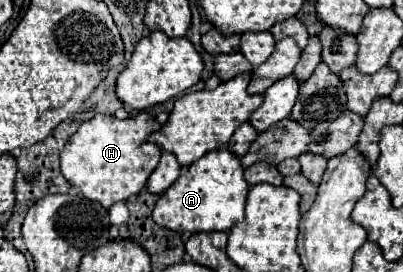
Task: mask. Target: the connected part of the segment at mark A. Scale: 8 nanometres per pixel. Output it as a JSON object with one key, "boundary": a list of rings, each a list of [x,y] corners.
{"boundary":[[[226,148],[208,152],[194,164],[190,164],[180,178],[158,198],[152,218],[158,226],[174,230],[174,232],[228,232],[236,222],[244,216],[248,184],[244,180],[244,170],[240,166],[240,158],[228,152]]]}

